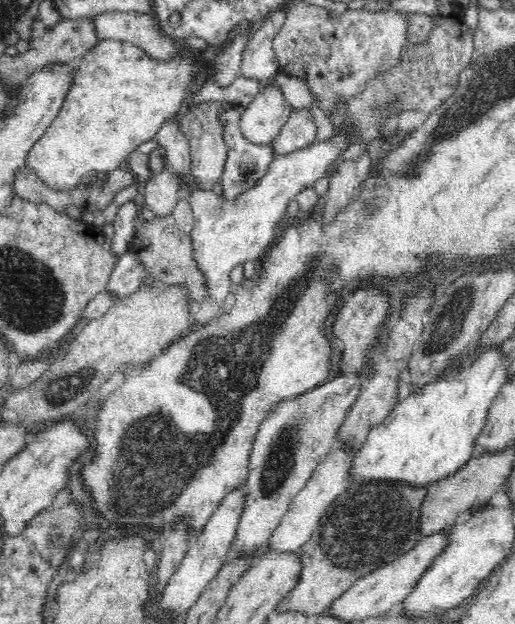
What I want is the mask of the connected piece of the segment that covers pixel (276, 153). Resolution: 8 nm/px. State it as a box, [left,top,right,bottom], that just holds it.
[270,109,317,157]

